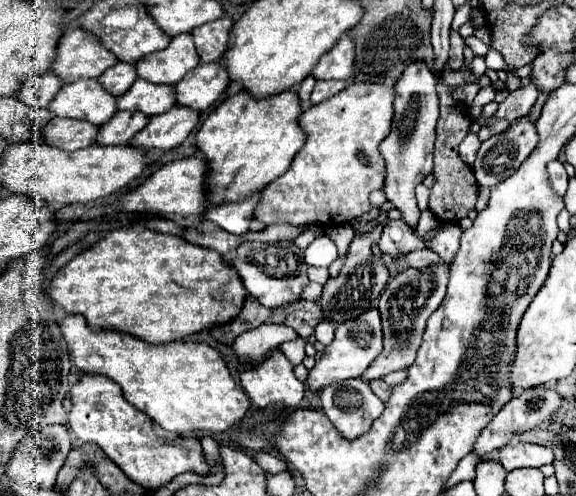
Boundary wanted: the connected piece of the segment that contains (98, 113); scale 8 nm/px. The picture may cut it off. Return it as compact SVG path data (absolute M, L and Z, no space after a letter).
M79 79L63 85L47 109L57 117L103 125L115 113L115 97L103 91L97 79Z

